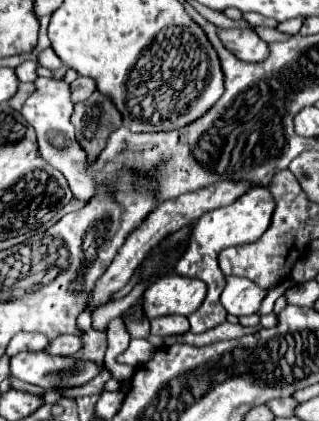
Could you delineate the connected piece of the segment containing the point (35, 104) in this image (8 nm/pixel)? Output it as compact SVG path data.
M37 78L35 86L37 86L37 90L27 98L21 114L37 132L41 156L67 178L69 188L77 200L89 202L95 194L95 182L93 182L93 178L89 178L89 166L93 166L93 162L89 162L89 158L85 158L85 150L81 150L81 146L77 146L75 130L71 124L71 114L75 108L71 94L69 94L71 88L67 82L55 80L55 78Z

